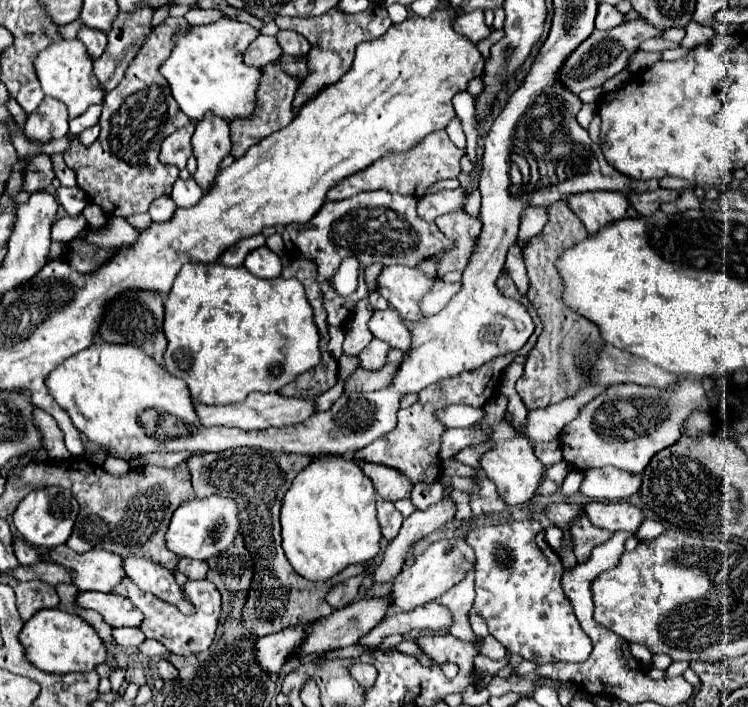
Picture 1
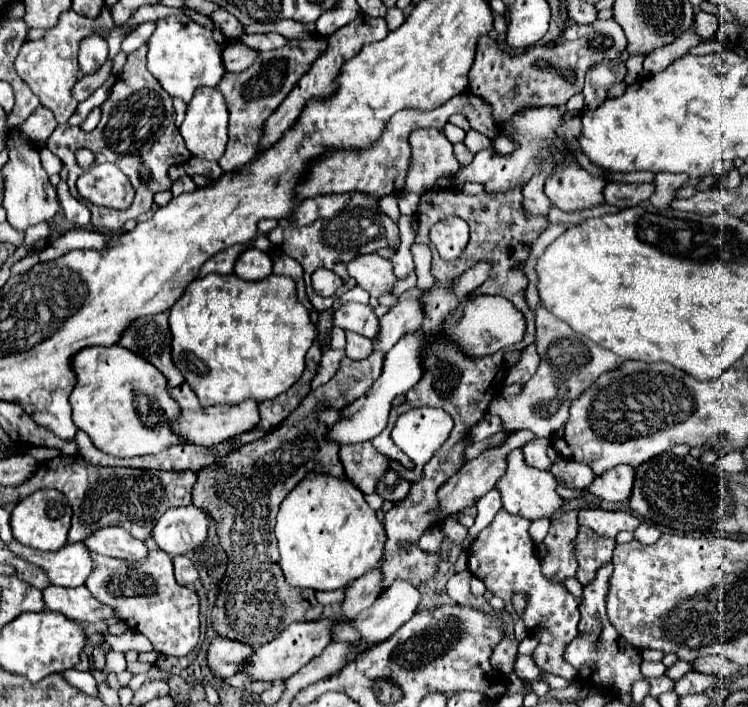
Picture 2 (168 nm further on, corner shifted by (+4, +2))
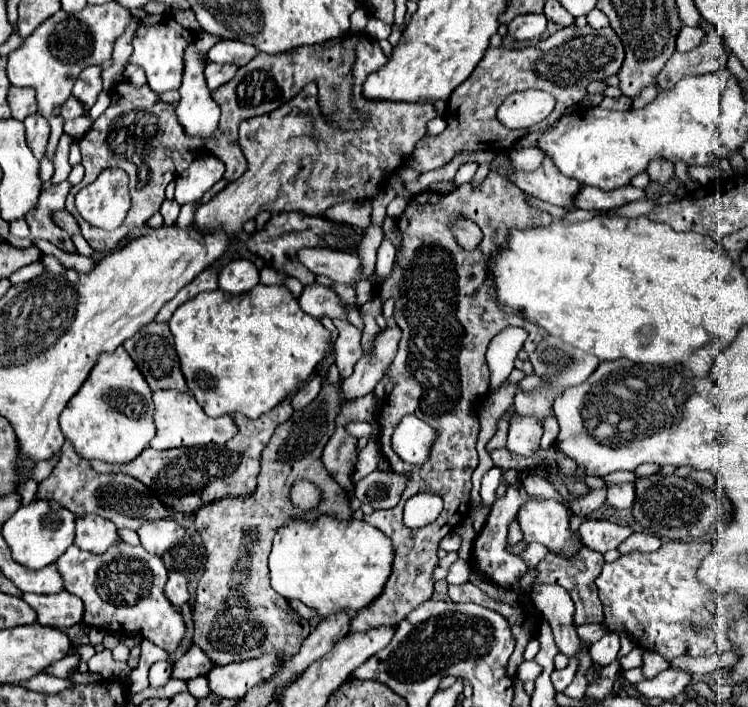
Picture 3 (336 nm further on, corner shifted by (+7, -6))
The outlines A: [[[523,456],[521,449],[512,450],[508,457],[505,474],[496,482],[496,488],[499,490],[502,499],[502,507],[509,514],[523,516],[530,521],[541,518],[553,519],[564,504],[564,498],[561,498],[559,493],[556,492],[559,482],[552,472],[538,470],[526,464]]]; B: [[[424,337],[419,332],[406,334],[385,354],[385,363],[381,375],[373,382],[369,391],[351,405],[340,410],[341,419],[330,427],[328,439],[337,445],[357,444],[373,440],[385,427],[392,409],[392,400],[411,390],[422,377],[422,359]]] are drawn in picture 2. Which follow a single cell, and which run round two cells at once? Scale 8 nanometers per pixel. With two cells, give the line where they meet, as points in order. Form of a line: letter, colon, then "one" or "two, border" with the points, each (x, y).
A: one
B: one

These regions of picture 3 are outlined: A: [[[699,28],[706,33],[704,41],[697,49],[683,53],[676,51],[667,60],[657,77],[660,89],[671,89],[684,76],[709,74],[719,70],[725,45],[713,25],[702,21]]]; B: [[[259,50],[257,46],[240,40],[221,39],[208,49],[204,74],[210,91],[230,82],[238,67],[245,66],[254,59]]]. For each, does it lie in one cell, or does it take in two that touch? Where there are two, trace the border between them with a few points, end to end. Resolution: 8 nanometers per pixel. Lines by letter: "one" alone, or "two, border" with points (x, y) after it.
A: one
B: two, border (207, 61), (219, 63), (232, 62), (237, 67)

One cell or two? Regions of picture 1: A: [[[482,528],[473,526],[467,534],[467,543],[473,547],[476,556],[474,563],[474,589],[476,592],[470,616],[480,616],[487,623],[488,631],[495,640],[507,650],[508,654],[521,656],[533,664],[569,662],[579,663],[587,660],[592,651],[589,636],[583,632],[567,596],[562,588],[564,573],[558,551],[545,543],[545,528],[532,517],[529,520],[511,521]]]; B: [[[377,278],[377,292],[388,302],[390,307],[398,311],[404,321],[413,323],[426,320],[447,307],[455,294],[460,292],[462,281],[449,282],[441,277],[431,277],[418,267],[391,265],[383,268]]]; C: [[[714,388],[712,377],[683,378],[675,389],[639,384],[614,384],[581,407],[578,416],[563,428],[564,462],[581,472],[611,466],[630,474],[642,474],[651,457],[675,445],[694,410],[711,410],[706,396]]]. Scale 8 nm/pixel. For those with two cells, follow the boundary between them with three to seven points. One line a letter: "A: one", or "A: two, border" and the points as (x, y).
A: one
B: two, border (436, 277), (428, 292), (419, 301), (419, 311), (426, 316)
C: one

